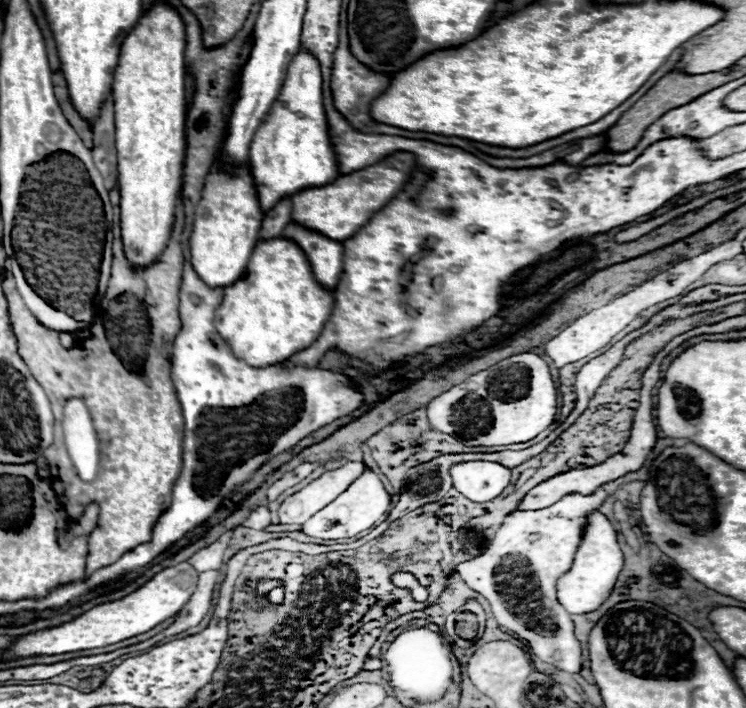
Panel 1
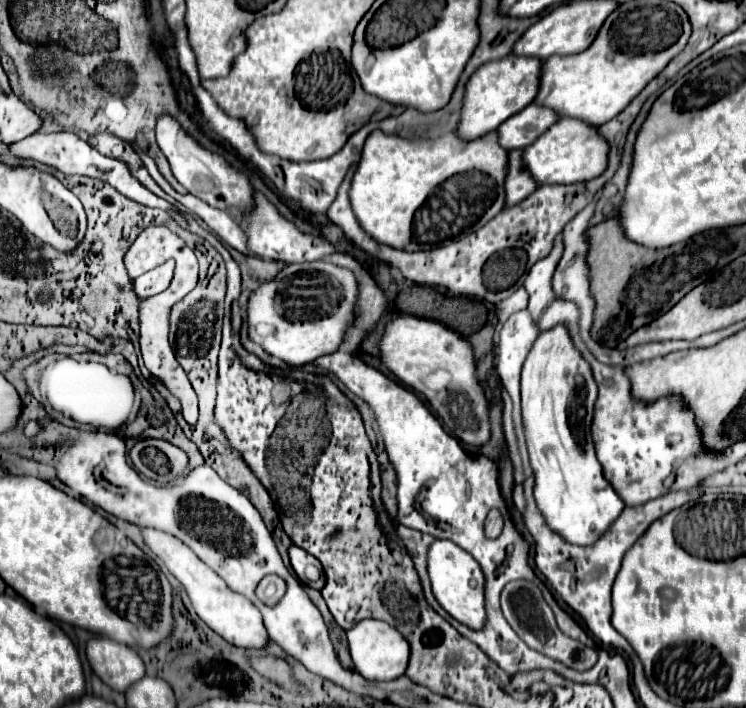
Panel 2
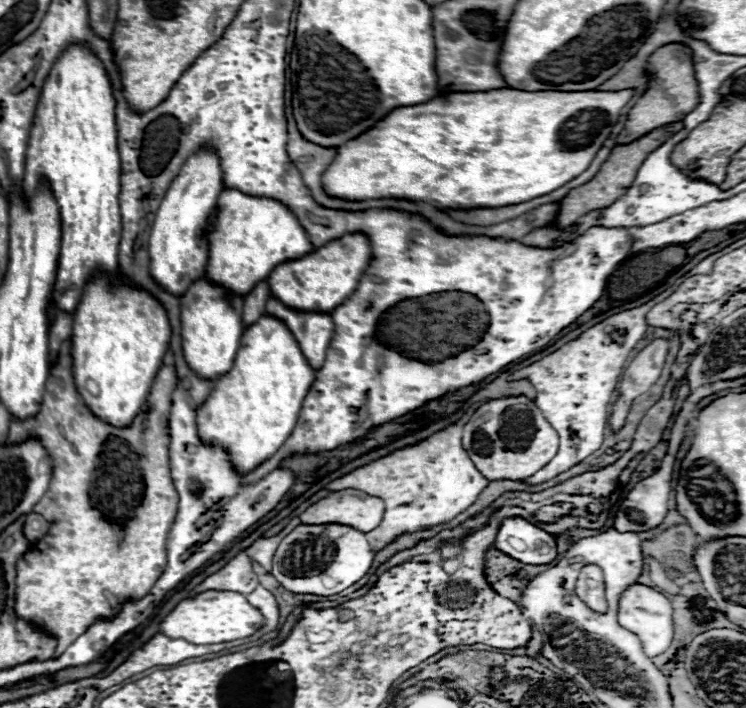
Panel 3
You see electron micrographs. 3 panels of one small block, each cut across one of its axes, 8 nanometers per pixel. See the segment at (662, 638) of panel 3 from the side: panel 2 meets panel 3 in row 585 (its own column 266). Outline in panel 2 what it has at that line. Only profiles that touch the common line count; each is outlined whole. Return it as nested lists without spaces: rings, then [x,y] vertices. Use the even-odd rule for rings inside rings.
[[[140,528],[144,544],[166,564],[166,568],[176,576],[176,580],[184,586],[196,614],[200,620],[204,620],[216,634],[220,634],[226,642],[240,646],[240,648],[264,648],[268,642],[266,628],[262,624],[262,616],[258,608],[246,600],[244,596],[232,592],[224,580],[210,570],[196,554],[192,554],[184,542],[180,542],[176,536],[152,530],[152,528]]]

